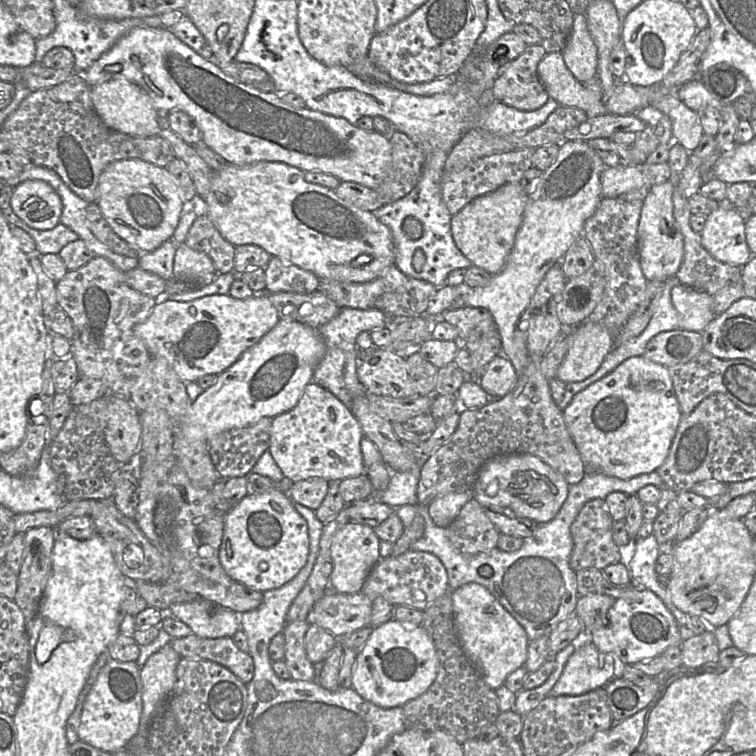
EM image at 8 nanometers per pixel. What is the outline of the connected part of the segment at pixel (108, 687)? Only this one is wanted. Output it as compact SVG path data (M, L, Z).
M108 660L99 672L82 707L77 729L79 740L114 754L123 749L138 731L142 712L142 684L135 662Z

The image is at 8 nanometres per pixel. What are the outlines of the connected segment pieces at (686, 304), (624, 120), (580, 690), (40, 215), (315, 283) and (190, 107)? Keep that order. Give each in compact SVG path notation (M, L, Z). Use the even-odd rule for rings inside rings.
M678 284L671 290L673 306L679 314L679 329L702 332L714 319L713 296Z
M634 113L626 115L605 114L588 117L584 122L564 133L564 140L590 140L610 138L618 132L639 134L649 129Z
M580 642L546 697L578 696L604 688L615 676L615 658L600 652L590 642Z
M29 179L15 186L10 195L10 206L31 228L49 230L60 223L61 198L43 180Z
M271 256L264 267L266 292L293 292L308 294L318 289L320 279L312 272Z
M135 27L122 36L92 65L78 75L89 86L112 79L126 79L140 86L161 113L181 110L190 115L201 131L202 142L228 163L244 166L258 161L282 162L306 172L321 172L341 182L354 182L377 189L384 180L392 160L390 140L378 132L366 132L347 120L310 109L296 109L283 102L276 92L263 92L238 82L215 63L203 58L181 42L168 28Z

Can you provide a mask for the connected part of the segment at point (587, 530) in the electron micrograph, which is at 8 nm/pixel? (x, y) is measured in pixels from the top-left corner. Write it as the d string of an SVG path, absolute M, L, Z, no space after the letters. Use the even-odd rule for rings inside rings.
M592 500L581 509L570 529L573 539L570 566L575 572L588 568L603 571L609 565L621 562L620 548L613 540L613 522L605 500Z

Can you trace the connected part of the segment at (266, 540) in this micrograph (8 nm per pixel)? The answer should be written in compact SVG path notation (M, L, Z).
M282 490L248 494L225 515L219 560L233 580L256 590L282 586L304 567L309 554L307 521Z

